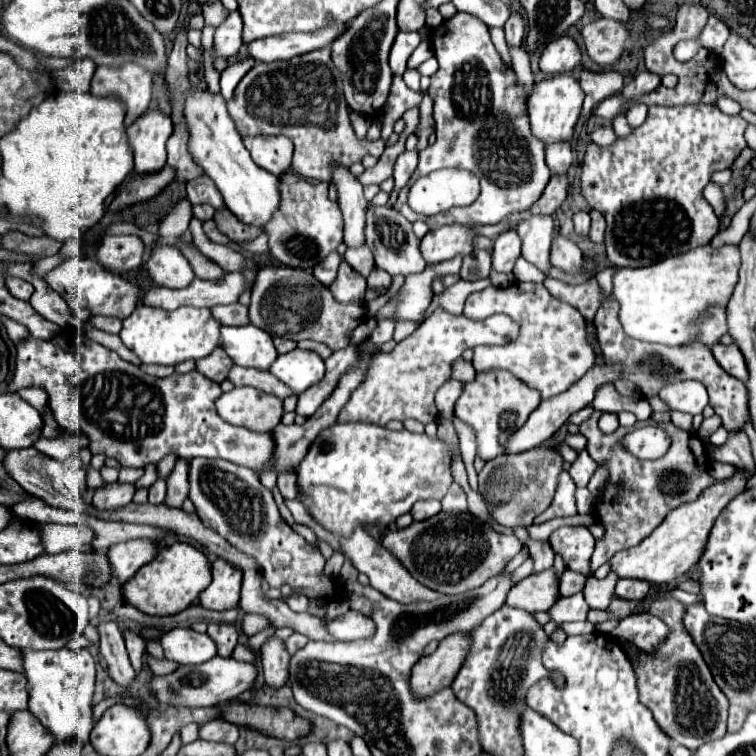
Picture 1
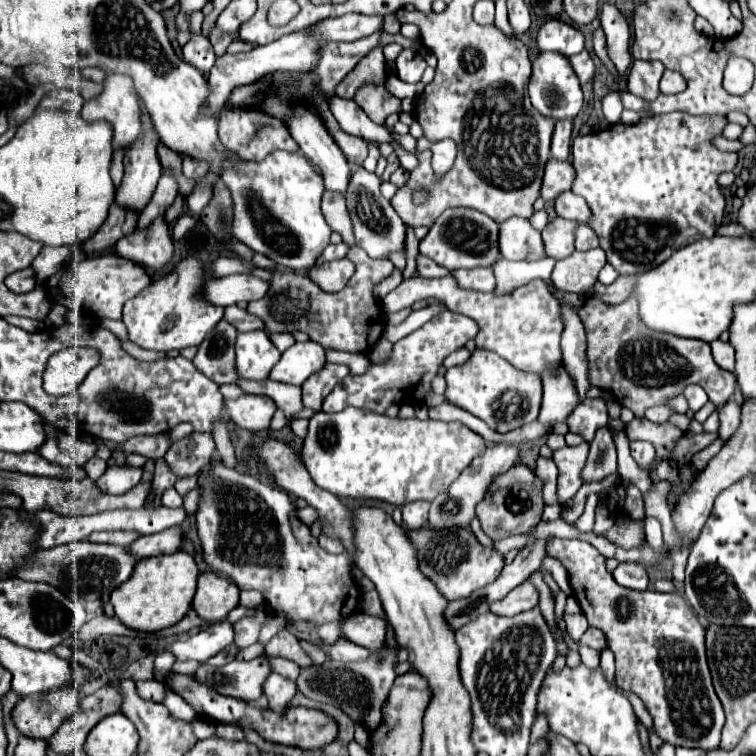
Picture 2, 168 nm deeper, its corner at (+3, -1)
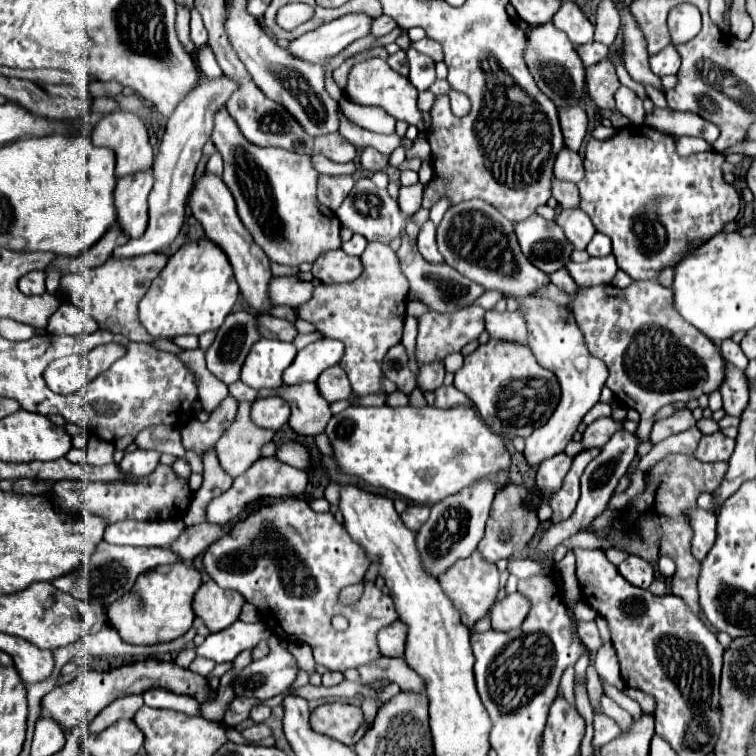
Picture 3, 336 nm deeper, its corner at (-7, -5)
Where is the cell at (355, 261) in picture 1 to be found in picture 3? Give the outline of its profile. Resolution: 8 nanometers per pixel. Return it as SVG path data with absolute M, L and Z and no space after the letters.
M320 175L318 179L318 199L332 211L340 207L348 191L354 187L352 175Z

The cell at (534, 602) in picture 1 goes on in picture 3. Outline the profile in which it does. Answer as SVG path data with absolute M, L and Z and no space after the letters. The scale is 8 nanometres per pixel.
M512 593L504 599L500 599L490 613L492 629L496 631L512 631L522 625L528 613L528 599L524 599L520 593Z

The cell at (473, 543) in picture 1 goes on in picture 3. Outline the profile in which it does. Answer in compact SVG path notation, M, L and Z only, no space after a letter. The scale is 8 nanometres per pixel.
M478 551L472 553L468 559L462 559L460 563L456 563L452 569L448 569L448 573L444 573L438 581L442 585L442 591L446 593L446 597L452 601L454 609L460 613L460 621L466 627L474 627L474 623L482 617L486 617L492 609L492 605L496 603L496 595L498 595L498 569L492 563L484 563L484 559L480 559Z

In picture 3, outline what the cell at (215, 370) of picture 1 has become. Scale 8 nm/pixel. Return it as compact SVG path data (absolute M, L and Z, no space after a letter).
M248 311L230 313L224 325L218 329L214 343L206 349L208 369L226 385L240 379L240 367L250 347L260 341L256 315Z

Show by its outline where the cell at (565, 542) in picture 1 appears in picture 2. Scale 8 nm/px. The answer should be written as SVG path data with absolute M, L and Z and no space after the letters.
M548 537L546 553L554 559L560 559L562 565L566 567L574 589L574 597L580 603L582 613L588 619L588 625L598 627L600 631L606 633L608 647L616 657L616 683L622 689L636 693L644 701L648 713L654 719L656 733L670 745L700 747L706 751L718 747L720 733L726 721L724 709L718 695L714 693L710 669L706 663L704 627L698 623L688 601L678 593L660 593L652 589L638 593L626 587L618 587L618 583L614 583L612 573L606 571L606 557L586 541Z

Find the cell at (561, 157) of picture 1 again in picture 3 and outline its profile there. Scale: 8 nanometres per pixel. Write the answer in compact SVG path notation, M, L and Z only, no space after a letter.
M578 105L560 107L558 117L560 117L560 127L562 127L566 147L578 151L582 145L582 139L586 135L586 129L588 129L588 117L586 117L584 107L578 107Z

